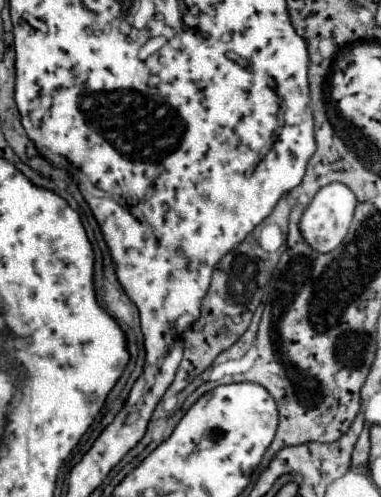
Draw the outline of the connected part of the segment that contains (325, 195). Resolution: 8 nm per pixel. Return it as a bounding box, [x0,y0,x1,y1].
[300,183,356,253]

